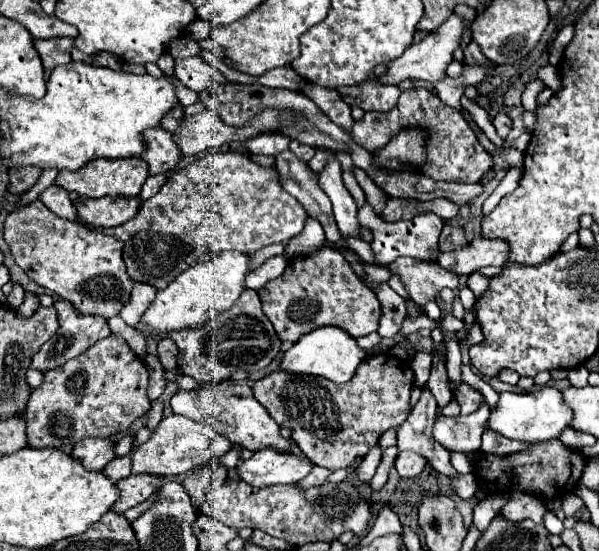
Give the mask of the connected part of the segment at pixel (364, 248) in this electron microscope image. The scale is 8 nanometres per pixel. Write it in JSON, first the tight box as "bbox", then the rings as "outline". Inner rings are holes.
{"bbox":[346,238,380,266],"outline":[[[346,238],[346,242],[348,242],[348,246],[366,262],[366,264],[370,264],[370,266],[380,266],[378,262],[376,262],[376,258],[374,258],[374,254],[372,254],[372,248],[370,248],[370,244],[368,242],[364,242],[364,240],[356,240],[356,238]]]}

